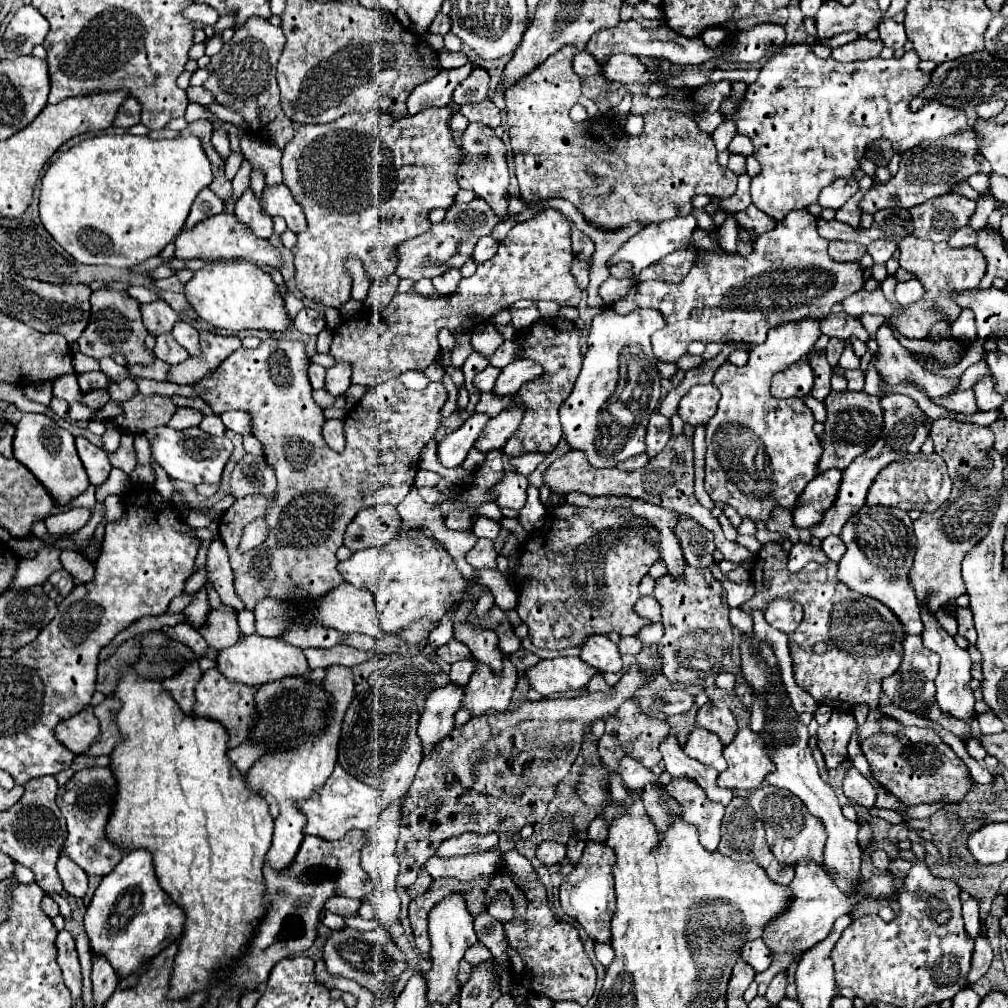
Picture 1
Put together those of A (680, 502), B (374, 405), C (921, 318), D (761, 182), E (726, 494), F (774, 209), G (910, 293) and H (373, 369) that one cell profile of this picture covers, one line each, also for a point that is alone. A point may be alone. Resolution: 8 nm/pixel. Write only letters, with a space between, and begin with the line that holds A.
A
B
C
D F
E
G
H

